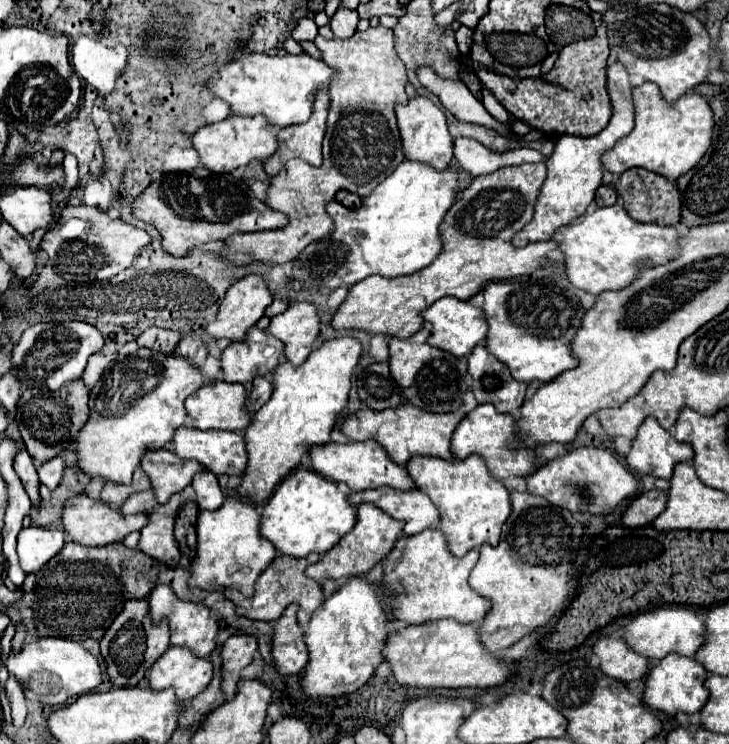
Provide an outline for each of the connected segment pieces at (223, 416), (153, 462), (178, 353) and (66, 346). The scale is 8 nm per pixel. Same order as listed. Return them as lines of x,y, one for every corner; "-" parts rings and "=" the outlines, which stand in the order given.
215,381
189,395
185,409
195,429
241,431
251,423
251,415
245,413
245,403
247,391
243,385
=
167,449
147,451
139,467
149,477
157,503
165,503
171,495
183,491
187,485
191,485
193,475
205,469
197,461
183,461
=
185,335
179,341
179,345
177,345
173,355
175,357
187,357
187,361
191,365
201,367
205,363
205,357
207,357
207,347
203,345
203,341
197,335
=
51,321
29,327
17,347
13,349
13,367
19,367
17,377
23,381
23,389
47,385
49,391
61,389
69,379
79,379
89,355
103,347
103,335
97,327
85,321

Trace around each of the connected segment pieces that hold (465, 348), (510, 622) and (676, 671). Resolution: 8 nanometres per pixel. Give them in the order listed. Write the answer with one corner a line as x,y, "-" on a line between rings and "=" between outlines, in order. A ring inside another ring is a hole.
443,297
437,299
431,307
421,311
423,321
431,323
431,335
427,343
431,347
439,347
443,351
453,353
455,357
465,357
471,353
471,349
485,341
487,335
487,321
483,317
483,311
479,307
469,305
467,301
461,301
457,297
=
511,491
511,515
503,525
497,547
481,545
481,557
469,575
469,585
491,601
491,609
479,623
479,637
487,651
511,647
521,637
549,623
573,597
569,587
571,559
583,535
583,525
567,509
551,507
543,497
=
667,655
663,657
647,675
645,681
645,691
643,691
643,701
649,709
657,709
669,717
675,717
679,711
681,713
697,713
703,709
707,703
709,691
703,687
707,679
705,667
695,661
693,657
681,657
681,655

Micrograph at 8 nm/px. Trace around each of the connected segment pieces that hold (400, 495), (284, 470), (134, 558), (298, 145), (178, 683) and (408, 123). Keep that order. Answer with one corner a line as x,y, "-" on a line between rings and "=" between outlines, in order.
379,487
371,491
359,491
349,493
347,501
355,507
359,503
373,503
387,515
391,515
397,521
403,521
403,535
415,535
423,529
429,529
437,523
439,511
435,511
435,505
427,495
421,491
393,491
391,487
=
339,337
325,341
307,361
299,367
281,363
273,375
271,399
255,413
253,425
243,433
247,447
247,469
241,475
239,497
261,505
265,503
275,487
301,463
301,457
313,445
329,443
329,433
337,421
337,413
347,407
351,389
351,373
361,357
361,343
351,337
=
65,543
65,547
51,559
43,569
37,571
37,583
31,597
33,619
41,637
61,637
69,641
101,639
113,619
121,613
129,599
147,597
155,585
165,583
181,601
193,601
205,605
207,609
221,615
227,625
255,635
257,645
271,645
273,627
263,621
251,621
237,617
231,601
223,597
223,591
201,591
187,585
191,573
183,567
165,567
155,559
143,555
139,549
127,549
123,543
113,543
105,547
85,547
79,543
=
325,87
315,93
313,113
309,121
283,127
277,133
279,147
275,155
263,159
263,169
267,171
267,175
271,177
277,175
283,169
283,165
295,157
301,157
315,167
321,165
321,141
325,135
327,111
329,111
329,89
=
169,647
149,669
149,687
153,691
173,687
179,701
189,701
209,685
211,677
213,665
207,659
199,659
187,649
=
415,95
407,105
397,105
397,125
401,133
403,153
409,161
421,161
437,171
445,171
453,159
453,137
447,129
447,119
439,107
435,107
427,97

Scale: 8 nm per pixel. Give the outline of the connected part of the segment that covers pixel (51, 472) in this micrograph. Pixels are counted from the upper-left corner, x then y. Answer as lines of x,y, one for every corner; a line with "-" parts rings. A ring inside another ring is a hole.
53,457
49,461
45,461
43,465
39,465
37,473
39,473
39,481
47,487
47,489
55,489
63,477
63,469
65,469
65,461
63,457

